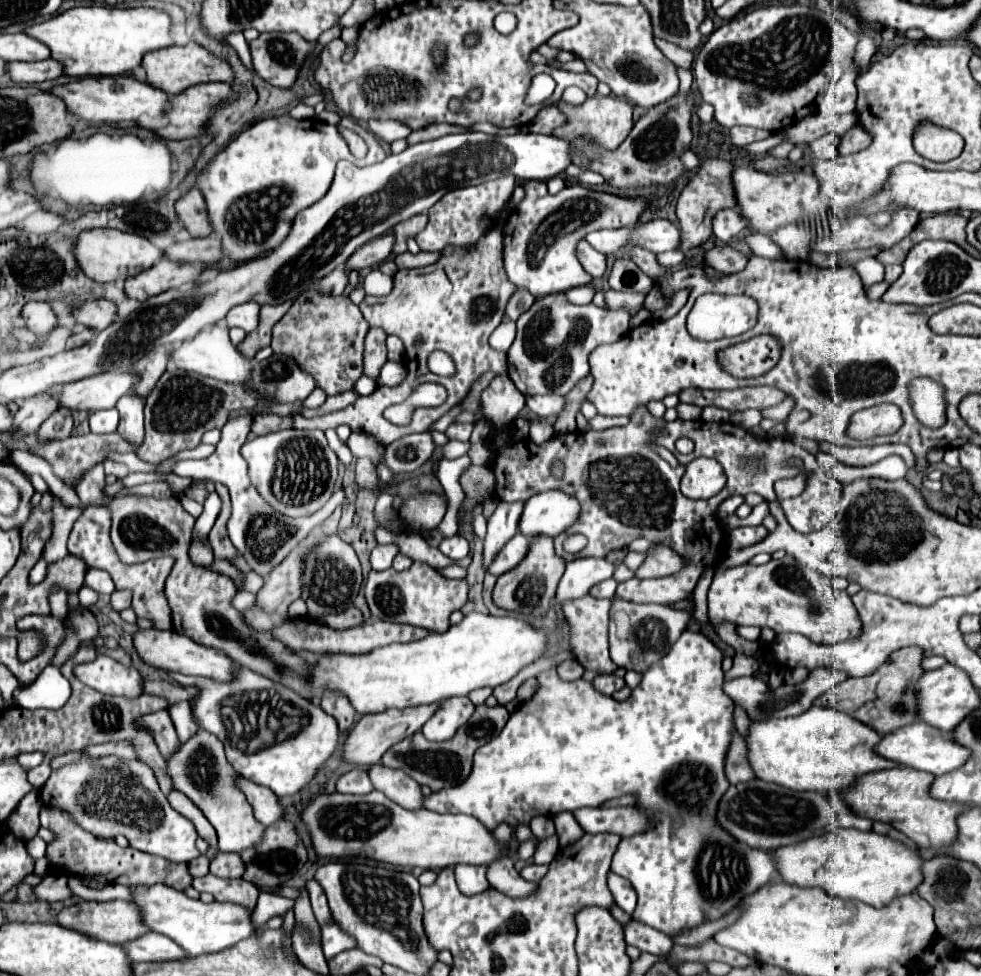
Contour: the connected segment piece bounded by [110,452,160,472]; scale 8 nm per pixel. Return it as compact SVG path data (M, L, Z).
M134 452L132 454L112 454L110 458L116 462L124 462L130 468L130 472L140 472L140 470L142 472L156 472L160 468L160 464L150 464L150 462L140 460L138 456L134 456Z

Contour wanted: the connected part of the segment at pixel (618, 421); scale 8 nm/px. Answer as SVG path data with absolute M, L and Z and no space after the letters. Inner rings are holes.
M597 414L588 421L591 430L602 431L614 426L625 426L629 422L629 418L625 416L603 416Z

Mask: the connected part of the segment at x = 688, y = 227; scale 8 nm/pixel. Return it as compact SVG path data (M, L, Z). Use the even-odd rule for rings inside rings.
M720 158L700 160L698 172L684 186L676 206L676 216L680 216L680 236L682 236L682 244L678 246L680 252L688 252L690 248L704 244L712 236L712 216L722 208L736 206L730 174L732 174L732 164L726 160Z

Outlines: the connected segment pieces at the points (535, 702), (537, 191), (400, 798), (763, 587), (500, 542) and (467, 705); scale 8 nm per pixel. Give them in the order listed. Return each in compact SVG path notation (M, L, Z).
M684 630L682 636L678 638L678 642L670 648L670 652L658 660L648 672L646 678L640 682L638 688L632 690L632 696L624 702L616 702L610 696L604 696L600 692L594 690L592 682L586 680L574 680L574 682L564 682L560 680L560 676L556 674L556 668L550 668L546 672L540 672L536 676L538 680L538 690L536 694L526 700L506 722L506 726L502 728L502 732L490 742L484 744L482 748L478 748L478 752L474 754L474 768L470 772L470 778L466 778L458 788L442 788L438 792L432 792L430 796L426 796L426 808L434 810L434 812L450 812L450 814L468 814L478 818L486 828L494 830L498 824L506 822L510 828L516 828L520 824L528 826L530 820L534 816L554 816L558 812L564 810L576 810L582 806L602 806L602 802L622 796L622 794L636 794L638 796L638 804L644 810L650 810L654 814L654 828L646 834L636 834L630 838L622 838L622 842L618 844L618 850L612 858L612 872L620 874L622 878L626 878L636 894L638 894L638 906L632 914L632 918L668 934L674 936L680 930L688 930L700 922L706 920L714 920L714 918L722 918L724 914L728 914L738 902L740 898L744 898L746 894L758 890L760 886L768 884L768 880L774 876L774 858L770 856L770 852L762 852L762 850L754 850L742 842L738 842L736 838L732 838L726 830L722 830L716 822L716 808L718 808L718 800L722 798L722 794L728 790L728 780L724 774L724 756L732 738L732 712L734 712L734 702L722 692L722 682L724 682L724 674L722 674L722 652L706 638L701 632L693 632Z
M540 180L524 182L524 198L518 202L516 210L510 214L510 218L504 224L504 272L508 280L518 288L526 288L536 298L590 284L592 276L582 268L582 264L576 258L576 244L588 232L594 232L594 230L634 226L640 220L642 212L650 206L650 202L652 200L644 196L626 198L626 196L614 196L606 192L594 192L582 184L570 184L562 192L550 194L546 188L546 182L540 182Z
M372 764L368 768L368 776L376 790L384 792L390 800L398 802L408 810L422 808L422 792L420 784L406 776L402 770L386 768L384 764Z
M784 556L782 560L770 560L762 566L742 564L734 568L716 568L712 586L708 590L708 614L710 622L734 622L736 626L766 626L778 632L798 632L812 642L818 644L840 644L842 640L850 640L862 634L862 622L858 620L858 612L852 604L852 598L846 594L846 590L836 590L830 582L830 578L822 576L816 570L810 570L808 566L802 566L794 558Z
M498 502L496 512L488 520L488 534L484 538L484 560L482 560L484 570L488 570L490 560L494 560L500 548L518 532L518 518L522 514L522 506L524 502L514 504Z
M470 698L444 700L444 702L440 702L434 718L430 718L422 726L422 734L434 742L450 740L454 736L454 732L462 724L466 724L466 720L472 716L472 712L474 712L474 704L470 702Z

